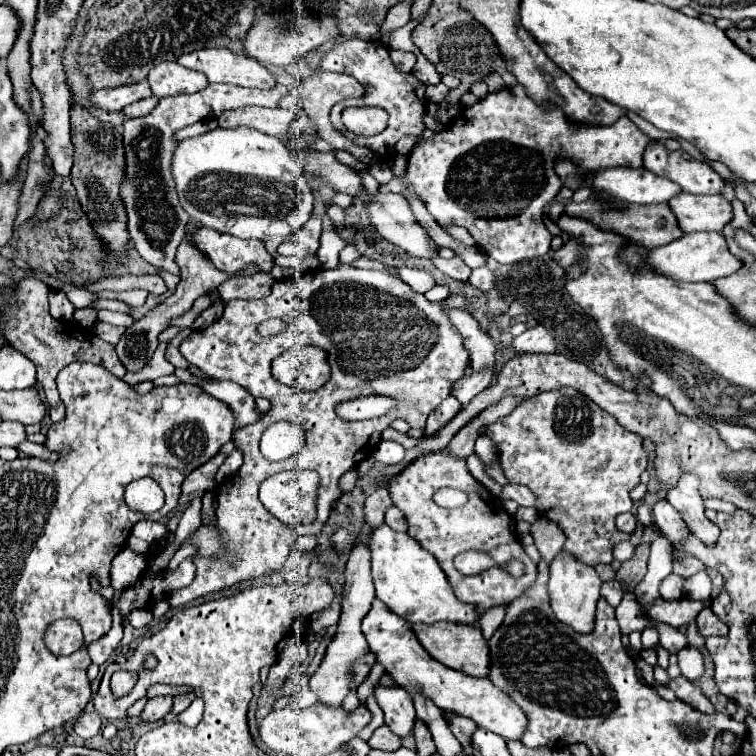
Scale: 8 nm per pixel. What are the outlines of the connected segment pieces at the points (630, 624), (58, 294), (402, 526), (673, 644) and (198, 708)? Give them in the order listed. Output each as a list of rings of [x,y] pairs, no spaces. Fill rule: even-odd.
[[[625,592],[621,604],[617,606],[617,622],[623,634],[631,634],[633,630],[645,630],[645,614],[633,592]]]
[[[51,289],[48,296],[49,312],[57,320],[71,320],[75,306],[69,302],[67,294],[63,290]]]
[[[395,506],[387,510],[385,522],[387,522],[387,526],[391,526],[391,528],[397,530],[397,532],[407,532],[407,520],[405,520],[403,512],[401,512],[399,508],[395,508]]]
[[[651,622],[651,626],[659,630],[659,644],[663,646],[669,653],[675,654],[687,645],[687,639],[678,629],[667,624],[659,622]]]
[[[195,698],[195,700],[191,702],[191,706],[177,716],[177,722],[191,728],[191,726],[197,726],[197,724],[199,724],[201,716],[203,716],[203,700],[201,700],[201,698]]]

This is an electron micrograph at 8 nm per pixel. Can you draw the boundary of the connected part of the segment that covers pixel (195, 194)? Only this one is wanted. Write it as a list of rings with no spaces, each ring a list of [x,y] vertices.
[[[247,126],[215,128],[203,136],[179,142],[173,156],[173,178],[177,182],[179,202],[183,210],[199,226],[207,226],[243,240],[261,240],[271,256],[277,254],[277,246],[287,240],[295,230],[299,230],[313,212],[311,188],[307,186],[303,170],[291,158],[287,146],[279,138]]]

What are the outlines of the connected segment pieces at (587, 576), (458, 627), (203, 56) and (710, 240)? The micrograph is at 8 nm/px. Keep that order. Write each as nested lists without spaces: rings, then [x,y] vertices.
[[[561,552],[551,564],[551,578],[549,578],[549,600],[555,616],[571,626],[579,634],[589,634],[595,626],[595,606],[599,600],[599,588],[601,588],[601,578],[591,566],[585,566],[583,562],[577,562],[571,554]]]
[[[437,622],[437,624],[413,624],[413,630],[423,644],[423,648],[441,664],[465,672],[475,678],[487,678],[487,670],[491,666],[487,640],[483,638],[479,626],[467,626],[467,624],[451,624],[451,622]]]
[[[203,48],[179,58],[185,68],[203,72],[209,82],[225,82],[247,88],[269,90],[277,84],[273,74],[257,60],[245,54],[233,54],[227,48]]]
[[[699,232],[699,234],[685,234],[683,238],[655,248],[649,252],[649,262],[659,274],[665,274],[673,280],[681,282],[713,282],[715,278],[723,278],[735,274],[743,268],[743,262],[729,252],[727,240],[723,232]]]

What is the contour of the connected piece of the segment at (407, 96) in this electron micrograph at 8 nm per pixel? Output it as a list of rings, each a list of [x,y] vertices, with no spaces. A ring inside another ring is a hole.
[[[353,38],[353,40],[347,40],[343,44],[337,44],[333,46],[331,50],[327,50],[321,58],[321,62],[315,68],[310,67],[305,58],[299,60],[297,64],[291,64],[287,68],[287,74],[291,74],[293,78],[299,76],[302,80],[306,77],[312,76],[315,72],[321,70],[327,70],[327,72],[339,72],[339,74],[349,74],[353,78],[357,78],[363,86],[365,86],[365,98],[361,100],[353,100],[353,102],[341,102],[337,106],[331,108],[331,122],[333,126],[343,134],[347,136],[351,142],[355,144],[361,144],[361,146],[367,146],[371,148],[375,154],[379,156],[389,156],[395,152],[395,144],[407,136],[407,134],[413,134],[413,136],[421,136],[423,130],[425,130],[425,124],[423,124],[423,114],[425,114],[425,106],[427,106],[427,98],[425,98],[425,86],[409,72],[409,74],[403,74],[403,72],[397,72],[397,68],[393,66],[391,58],[389,58],[389,50],[381,44],[381,42],[365,42],[365,40],[359,40],[359,38]],[[347,106],[377,106],[377,108],[383,108],[387,110],[389,114],[389,122],[387,122],[387,128],[381,132],[381,134],[375,134],[375,136],[369,136],[369,138],[363,138],[363,136],[355,136],[353,132],[349,132],[345,128],[345,124],[341,122],[341,112],[347,108]]]

